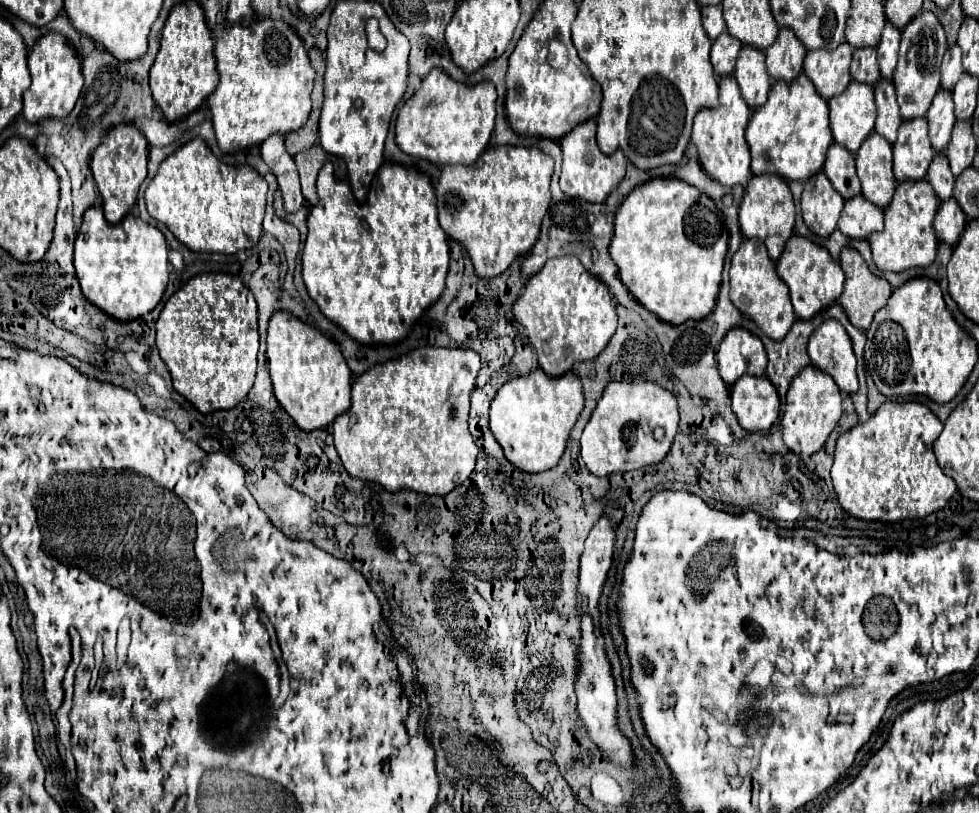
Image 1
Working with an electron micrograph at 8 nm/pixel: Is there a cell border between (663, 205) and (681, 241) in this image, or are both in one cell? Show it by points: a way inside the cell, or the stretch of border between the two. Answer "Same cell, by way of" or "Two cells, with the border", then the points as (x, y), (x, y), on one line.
Same cell, by way of (677, 218)

